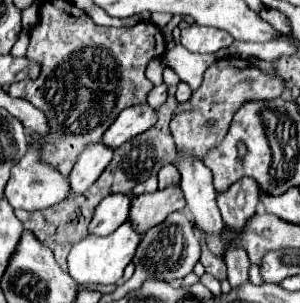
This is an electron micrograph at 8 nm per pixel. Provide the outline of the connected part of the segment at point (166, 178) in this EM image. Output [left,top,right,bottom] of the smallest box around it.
[158,163,180,189]

